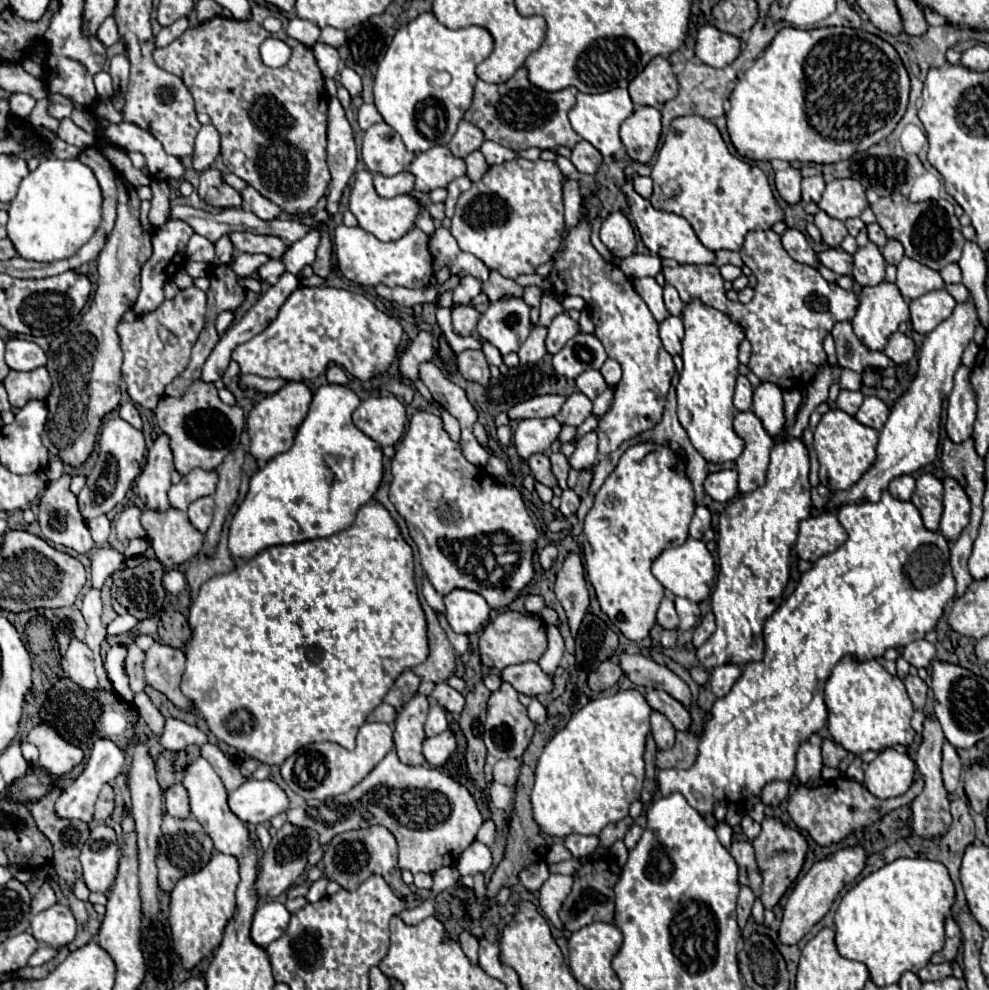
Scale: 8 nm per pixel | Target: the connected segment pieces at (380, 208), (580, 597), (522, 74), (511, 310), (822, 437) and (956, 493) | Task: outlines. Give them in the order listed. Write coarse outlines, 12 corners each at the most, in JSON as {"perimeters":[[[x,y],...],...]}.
{"perimeters":[[[355,174],[349,210],[379,240],[397,240],[419,212],[411,196],[381,198]],[[569,554],[557,572],[555,594],[571,636],[589,606],[581,556]],[[477,80],[465,120],[515,152],[581,140],[575,88]],[[521,298],[491,302],[475,330],[505,356],[531,328]],[[839,408],[813,432],[821,484],[849,490],[879,432]],[[945,476],[939,532],[951,542],[969,524],[969,498]]]}

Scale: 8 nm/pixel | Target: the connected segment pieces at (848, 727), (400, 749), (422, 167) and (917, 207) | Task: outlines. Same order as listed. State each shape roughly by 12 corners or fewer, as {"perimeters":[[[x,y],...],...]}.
{"perimeters":[[[877,660],[827,680],[831,738],[851,754],[911,744],[915,710]],[[417,692],[397,712],[393,742],[399,760],[425,764],[421,742],[427,696]],[[445,146],[415,154],[415,190],[445,188],[465,162]],[[891,194],[871,204],[905,256],[957,262],[965,238],[947,200]]]}

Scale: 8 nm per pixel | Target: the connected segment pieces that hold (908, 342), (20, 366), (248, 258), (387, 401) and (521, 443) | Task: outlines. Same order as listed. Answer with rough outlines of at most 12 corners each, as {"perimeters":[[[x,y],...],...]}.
{"perimeters":[[[891,334],[883,354],[903,364],[913,358],[915,344],[905,334]],[[13,338],[5,346],[11,370],[35,370],[47,358],[35,342]],[[235,254],[231,268],[251,276],[269,258],[265,254]],[[395,396],[367,398],[353,422],[381,446],[405,434],[407,412]],[[557,418],[521,420],[513,432],[517,454],[547,452],[561,432]]]}

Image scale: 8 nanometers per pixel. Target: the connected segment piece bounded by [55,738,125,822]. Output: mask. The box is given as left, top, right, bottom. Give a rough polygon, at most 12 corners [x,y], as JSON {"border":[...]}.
{"border":[[111,740],[95,742],[83,772],[55,802],[59,818],[93,820],[103,784],[123,764]]}

